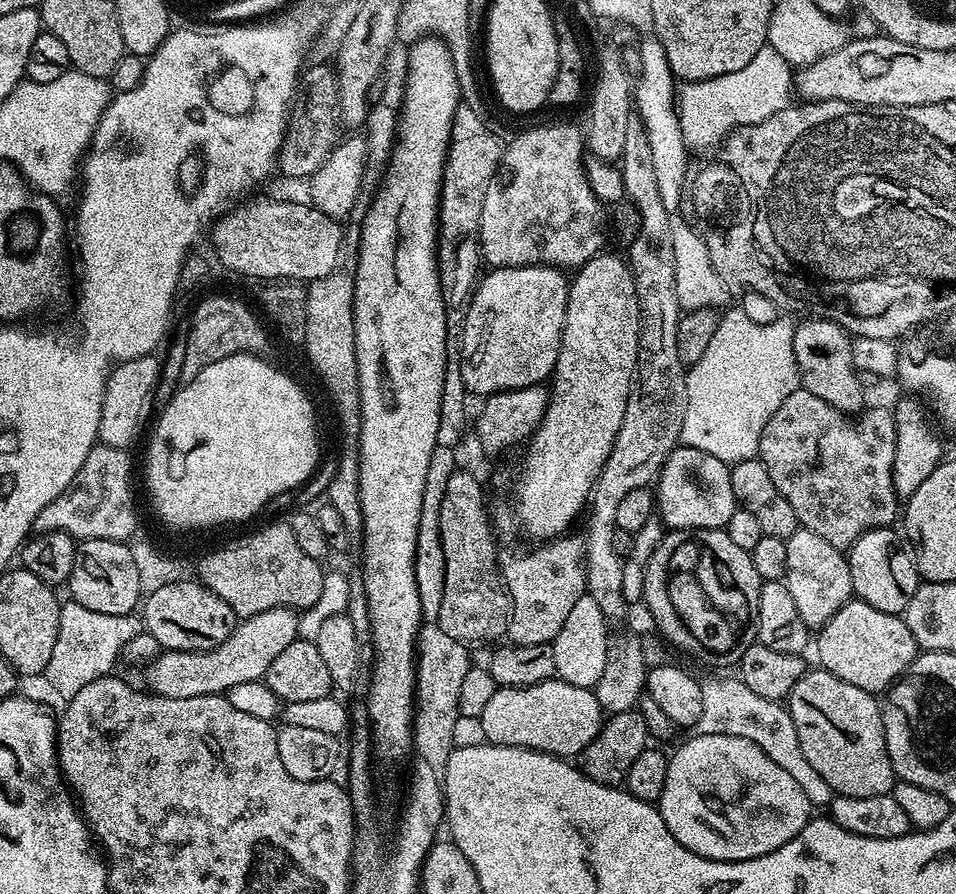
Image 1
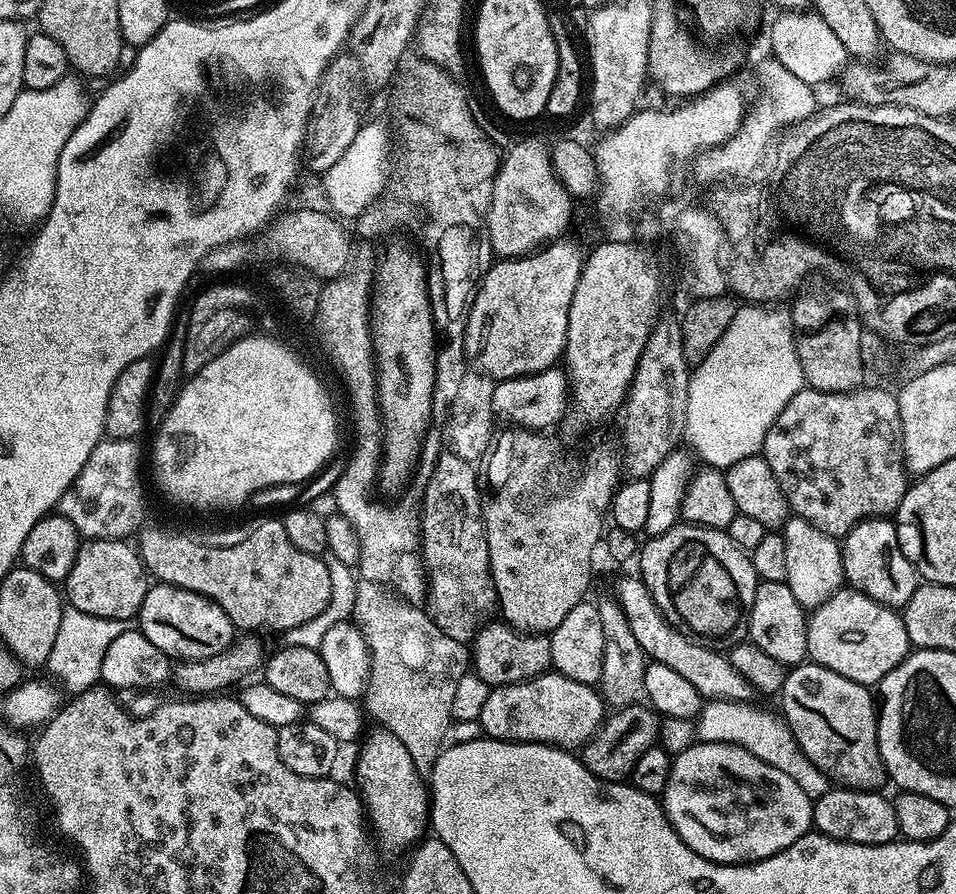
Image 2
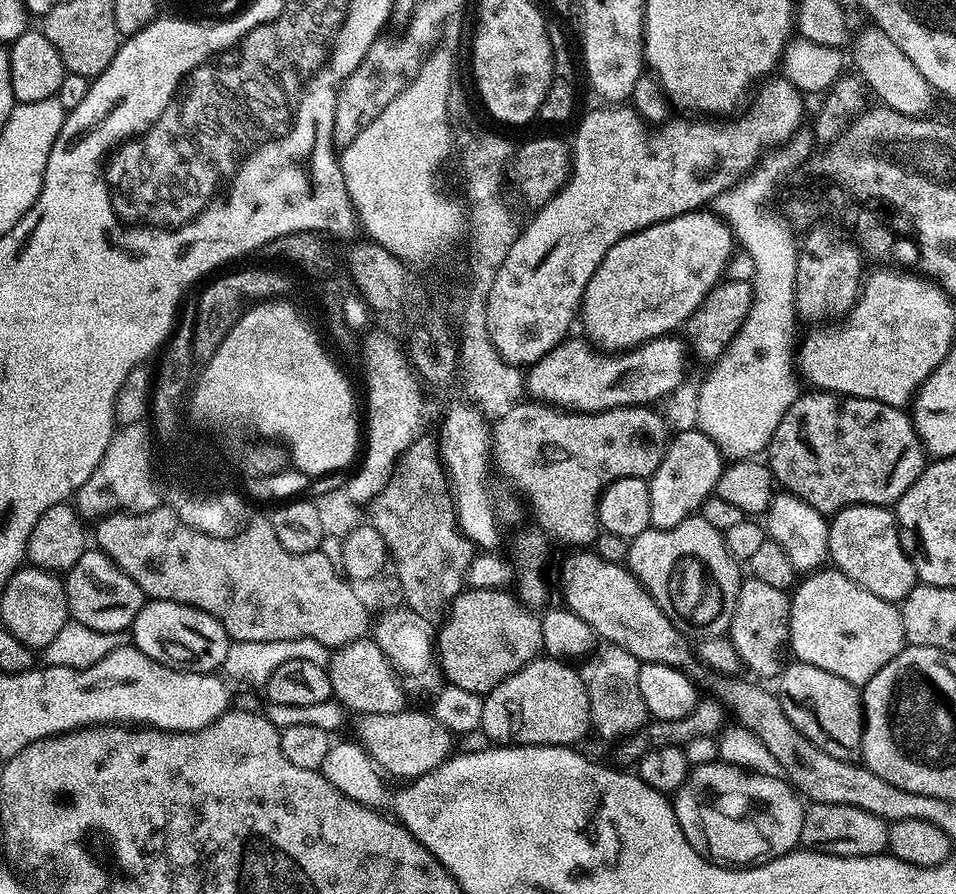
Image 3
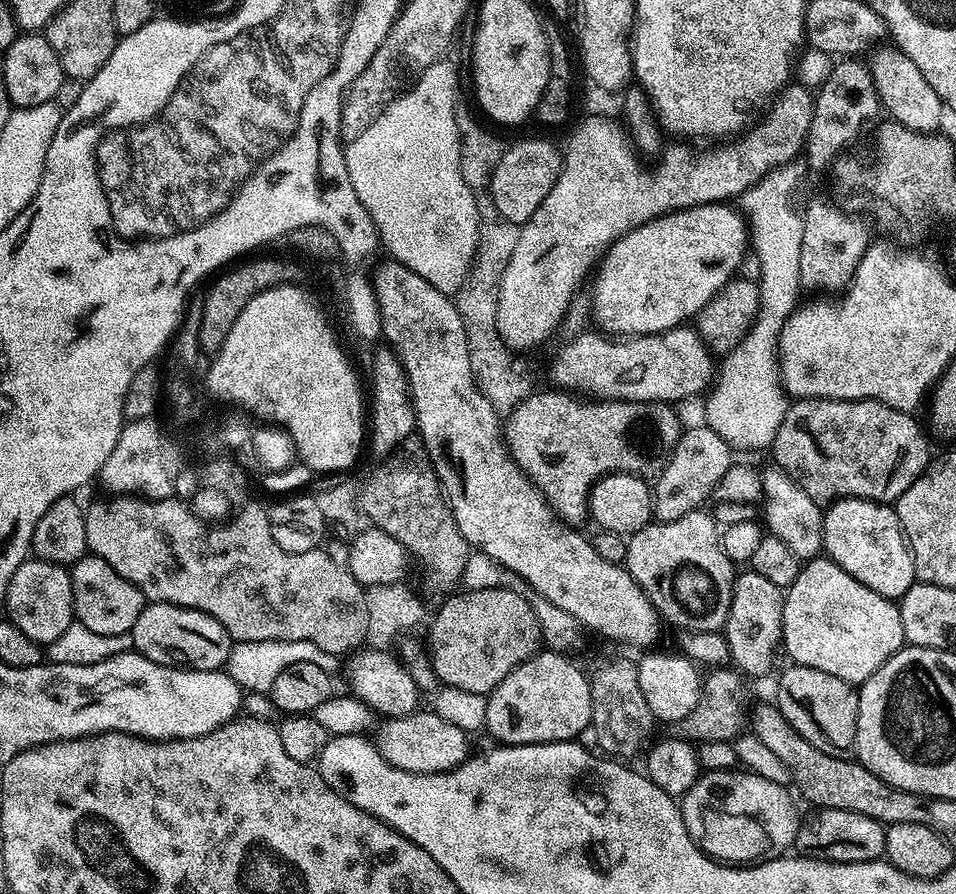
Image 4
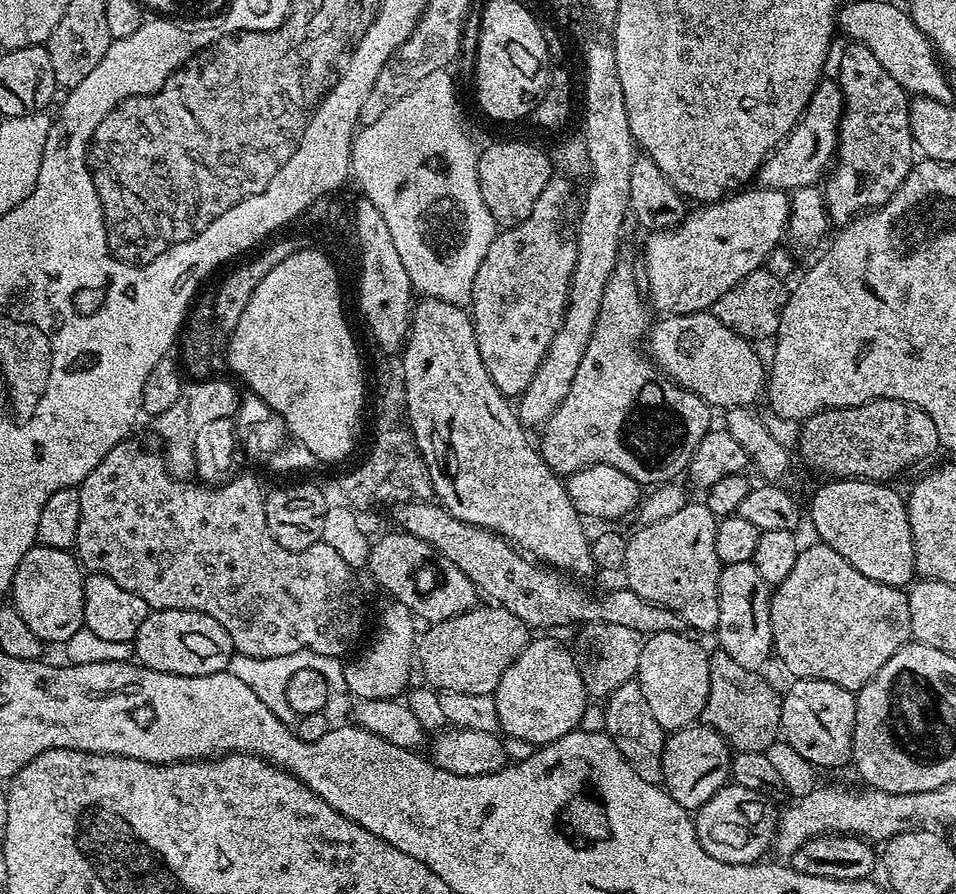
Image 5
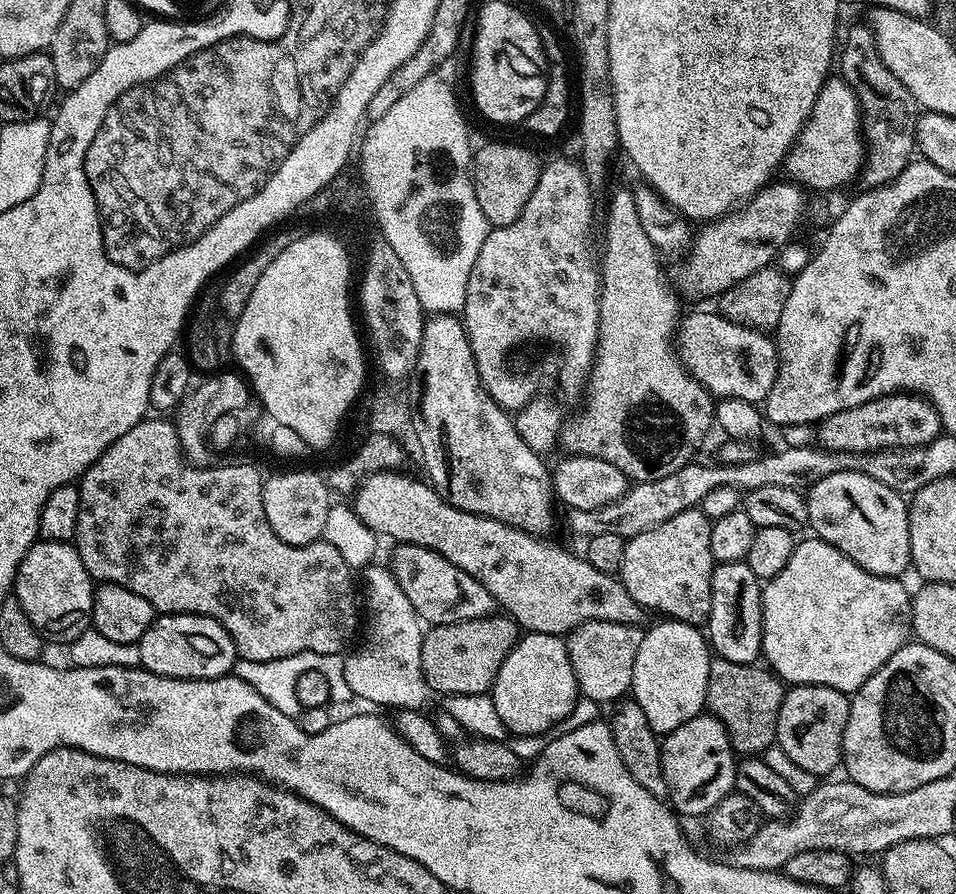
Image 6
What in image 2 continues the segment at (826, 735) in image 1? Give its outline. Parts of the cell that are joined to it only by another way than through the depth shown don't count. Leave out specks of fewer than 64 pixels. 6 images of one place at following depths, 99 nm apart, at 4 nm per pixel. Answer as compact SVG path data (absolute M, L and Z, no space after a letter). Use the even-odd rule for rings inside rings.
M805 662L785 675L778 699L786 725L814 766L845 788L880 790L886 784L886 773L878 750L878 704L868 692L865 685L850 682L826 666Z

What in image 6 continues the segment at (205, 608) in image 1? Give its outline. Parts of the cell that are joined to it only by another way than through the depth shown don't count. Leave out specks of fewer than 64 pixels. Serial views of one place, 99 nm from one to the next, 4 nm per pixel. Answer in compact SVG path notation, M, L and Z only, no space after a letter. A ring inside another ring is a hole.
M194 612L160 614L139 642L140 663L147 672L175 680L209 680L227 676L236 667L237 654L230 634L218 621Z

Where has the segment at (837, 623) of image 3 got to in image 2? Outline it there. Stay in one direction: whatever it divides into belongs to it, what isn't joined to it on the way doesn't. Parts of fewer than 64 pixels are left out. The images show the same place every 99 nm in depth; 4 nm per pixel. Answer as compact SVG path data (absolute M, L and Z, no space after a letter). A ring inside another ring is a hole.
M842 586L826 598L808 616L808 656L811 663L826 666L850 682L876 686L910 651L904 617L895 608L887 608L874 598Z

